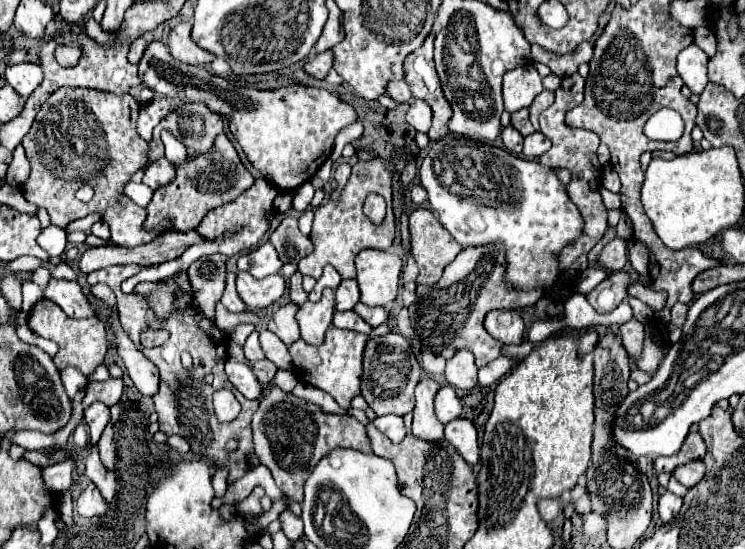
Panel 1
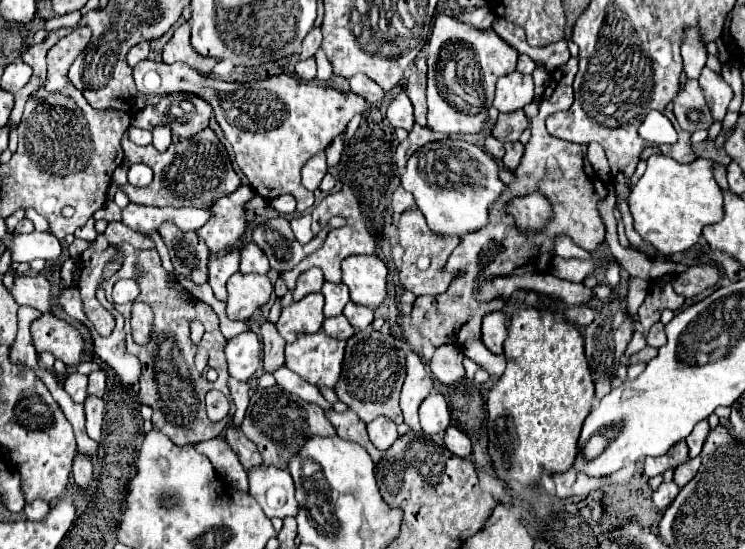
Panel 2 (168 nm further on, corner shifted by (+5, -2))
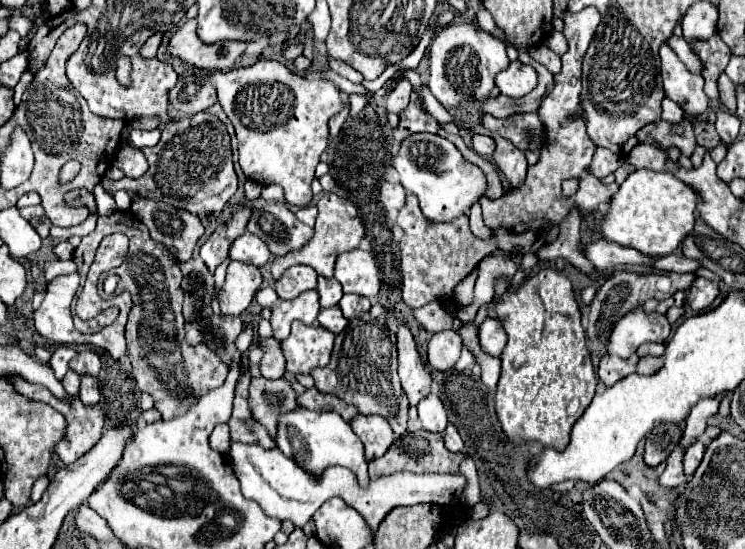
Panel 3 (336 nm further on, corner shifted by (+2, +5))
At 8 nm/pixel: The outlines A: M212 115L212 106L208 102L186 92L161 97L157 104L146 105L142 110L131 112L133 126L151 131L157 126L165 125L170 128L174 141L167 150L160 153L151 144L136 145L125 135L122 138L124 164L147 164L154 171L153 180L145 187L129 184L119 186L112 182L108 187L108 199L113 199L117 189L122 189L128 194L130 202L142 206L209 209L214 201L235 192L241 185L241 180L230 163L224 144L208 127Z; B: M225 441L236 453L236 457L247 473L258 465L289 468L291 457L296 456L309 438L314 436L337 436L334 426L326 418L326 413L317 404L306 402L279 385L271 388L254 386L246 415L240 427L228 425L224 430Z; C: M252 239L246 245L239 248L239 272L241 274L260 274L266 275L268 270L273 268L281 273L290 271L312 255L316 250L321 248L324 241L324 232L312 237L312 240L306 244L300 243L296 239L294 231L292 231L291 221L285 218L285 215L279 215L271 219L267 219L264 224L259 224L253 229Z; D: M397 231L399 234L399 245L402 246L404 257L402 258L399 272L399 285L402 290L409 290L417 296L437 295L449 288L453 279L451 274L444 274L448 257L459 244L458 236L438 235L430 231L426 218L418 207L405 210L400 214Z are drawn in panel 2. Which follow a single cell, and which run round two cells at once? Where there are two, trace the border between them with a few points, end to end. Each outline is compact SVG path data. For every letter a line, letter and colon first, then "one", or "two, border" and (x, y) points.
A: two, border (207, 127), (188, 139), (174, 140)
B: two, border (238, 427), (256, 447), (261, 464)
C: two, border (253, 240), (265, 253), (270, 268)
D: one

